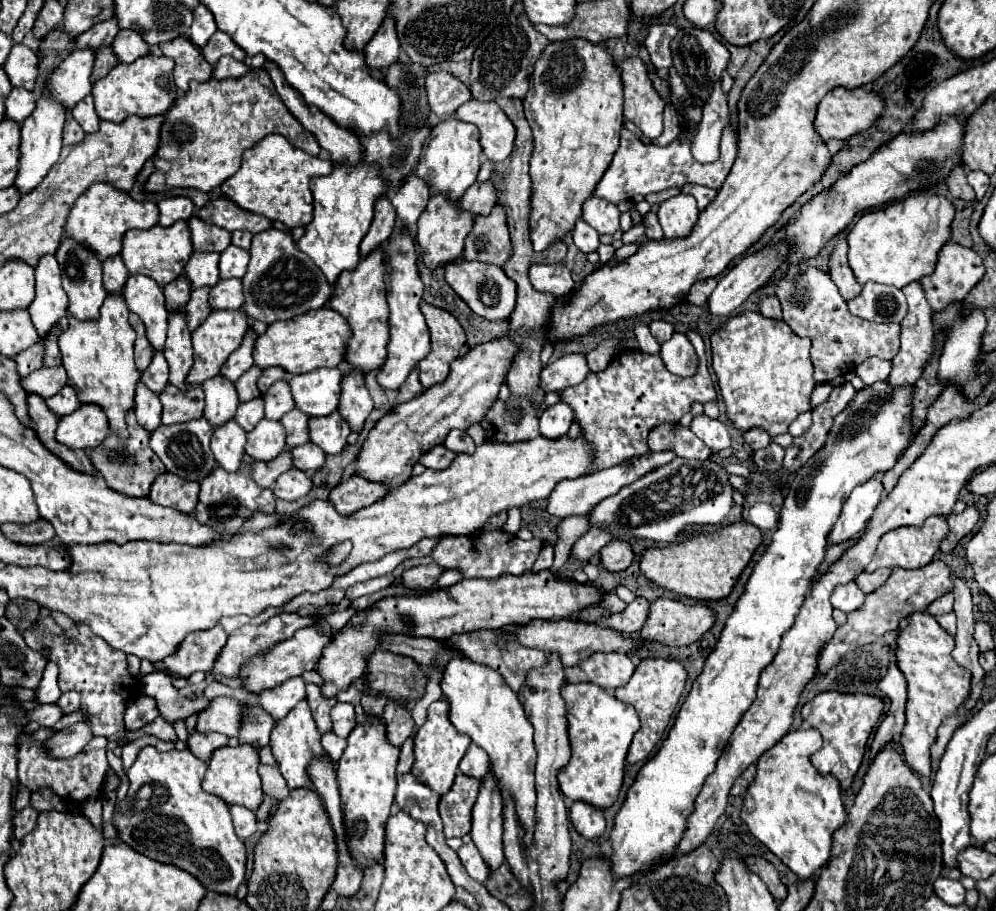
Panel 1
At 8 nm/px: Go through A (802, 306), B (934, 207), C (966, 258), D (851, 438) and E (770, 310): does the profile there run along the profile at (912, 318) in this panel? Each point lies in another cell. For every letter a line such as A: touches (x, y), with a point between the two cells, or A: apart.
A: touches (899, 341)
B: touches (909, 283)
C: touches (925, 296)
D: touches (898, 385)
E: apart

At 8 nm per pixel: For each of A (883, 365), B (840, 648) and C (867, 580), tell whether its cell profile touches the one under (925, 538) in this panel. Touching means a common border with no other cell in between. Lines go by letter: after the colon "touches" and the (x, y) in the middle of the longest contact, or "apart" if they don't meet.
A: apart
B: touches (913, 568)
C: touches (877, 569)

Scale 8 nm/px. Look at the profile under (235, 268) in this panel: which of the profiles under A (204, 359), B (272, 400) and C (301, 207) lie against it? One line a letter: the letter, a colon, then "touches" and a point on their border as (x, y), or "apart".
A: apart
B: apart
C: apart

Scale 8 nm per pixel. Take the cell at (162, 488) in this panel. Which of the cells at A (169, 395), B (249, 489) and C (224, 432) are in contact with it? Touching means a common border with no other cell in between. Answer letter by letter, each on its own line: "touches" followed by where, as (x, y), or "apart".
A: apart
B: touches (198, 498)
C: apart

